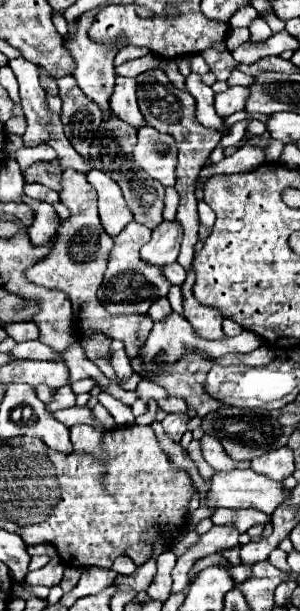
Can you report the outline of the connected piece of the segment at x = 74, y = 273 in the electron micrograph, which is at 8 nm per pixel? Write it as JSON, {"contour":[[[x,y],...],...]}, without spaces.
{"contour":[[[65,169],[61,173],[61,185],[63,185],[63,189],[61,189],[59,197],[61,197],[61,203],[71,211],[71,217],[61,221],[55,243],[53,243],[47,259],[29,267],[25,271],[25,279],[35,285],[41,285],[45,289],[55,289],[55,291],[67,293],[67,297],[71,299],[71,305],[73,305],[75,327],[79,329],[79,333],[83,337],[91,337],[91,335],[99,333],[99,335],[107,335],[111,339],[119,339],[125,345],[127,357],[135,359],[135,355],[139,353],[139,347],[145,345],[145,341],[153,329],[153,321],[147,315],[111,317],[109,313],[103,311],[103,307],[99,305],[99,299],[97,299],[97,289],[99,289],[105,269],[107,269],[109,253],[113,247],[113,237],[109,237],[101,225],[101,219],[97,215],[95,187],[85,179],[85,175],[75,173],[75,169]]]}

